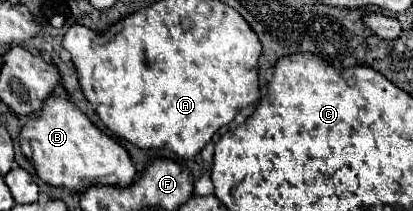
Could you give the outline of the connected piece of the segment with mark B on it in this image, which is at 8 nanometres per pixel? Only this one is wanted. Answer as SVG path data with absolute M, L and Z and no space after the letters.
M50 94L38 114L30 114L18 142L40 180L50 186L64 186L78 192L94 184L128 186L136 176L136 168L124 146L94 126L68 98L58 94Z

